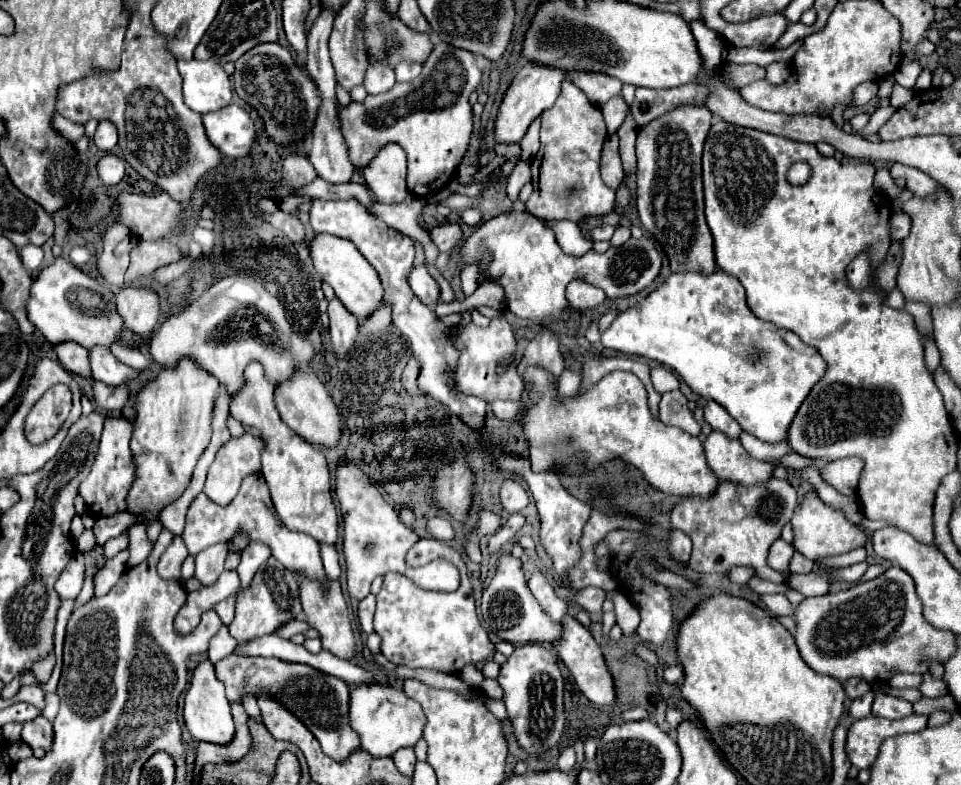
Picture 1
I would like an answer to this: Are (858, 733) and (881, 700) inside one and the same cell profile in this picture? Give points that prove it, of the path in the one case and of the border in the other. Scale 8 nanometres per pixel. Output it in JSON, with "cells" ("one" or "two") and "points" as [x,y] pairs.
{"cells":"two","points":[[872,716],[898,720],[903,719],[904,717],[909,717],[910,715],[913,715],[913,713]]}

